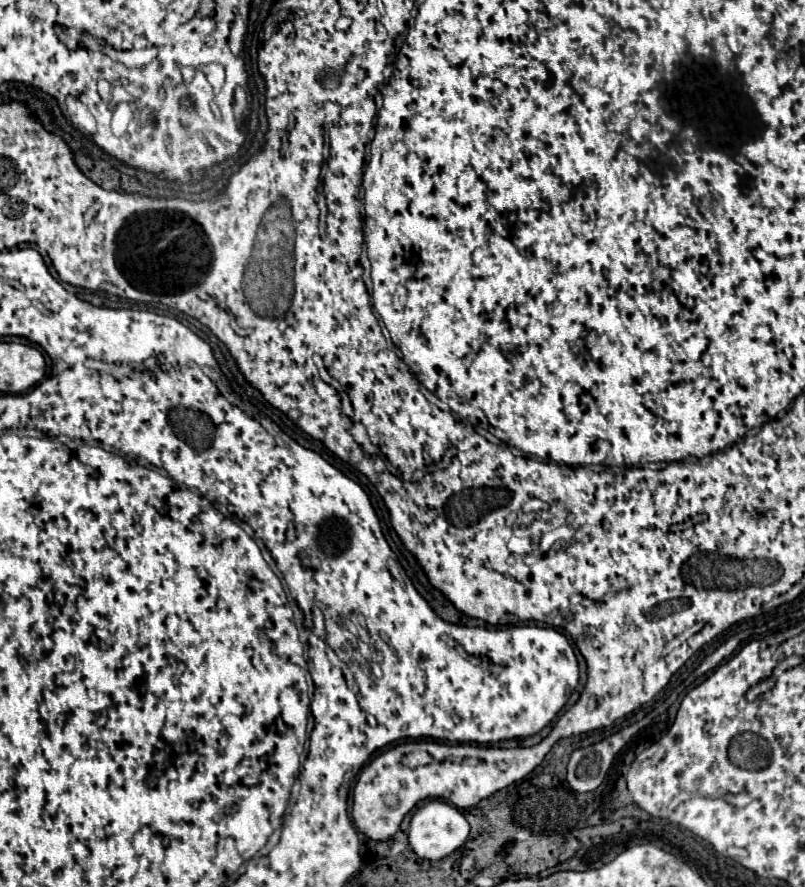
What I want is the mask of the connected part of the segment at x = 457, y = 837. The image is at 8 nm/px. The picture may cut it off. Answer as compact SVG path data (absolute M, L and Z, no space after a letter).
M429 801L427 805L419 807L417 813L411 817L409 827L409 845L417 857L427 861L437 861L459 849L469 837L469 823L461 815L461 811L445 801Z

